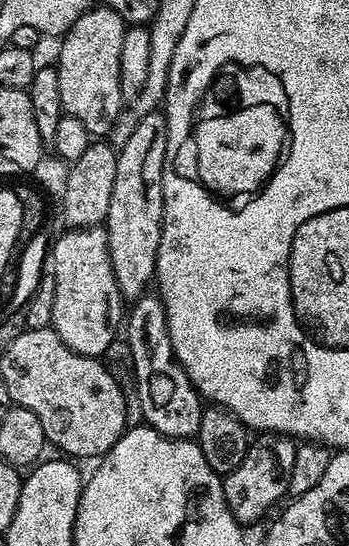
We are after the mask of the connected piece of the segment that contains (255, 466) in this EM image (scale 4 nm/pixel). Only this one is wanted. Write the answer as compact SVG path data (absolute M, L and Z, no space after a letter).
M259 433L250 438L247 454L237 471L223 477L225 503L244 527L259 521L282 497L288 496L289 474L293 471L296 442L282 433Z

